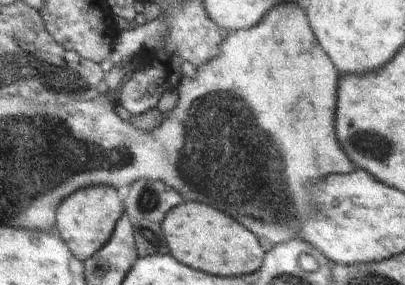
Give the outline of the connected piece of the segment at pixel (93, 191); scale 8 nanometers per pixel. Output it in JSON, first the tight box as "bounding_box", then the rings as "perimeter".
{"bounding_box":[56,185,123,260],"perimeter":[[[91,185],[68,195],[68,199],[60,203],[56,231],[71,248],[72,255],[75,255],[76,259],[87,260],[107,245],[123,214],[122,201],[116,189],[110,189],[108,185],[106,187]]]}

